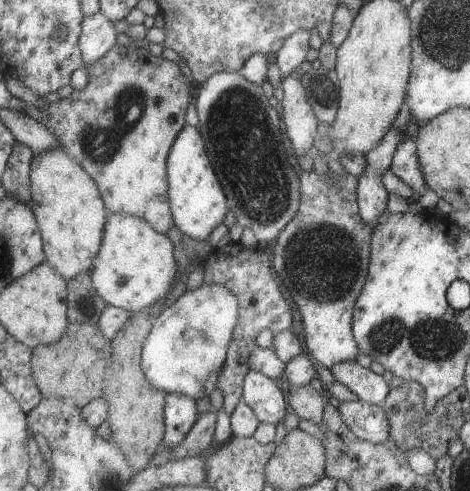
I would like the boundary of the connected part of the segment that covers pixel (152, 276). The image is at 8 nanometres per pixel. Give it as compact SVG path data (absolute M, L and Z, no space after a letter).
M109 212L104 223L104 234L100 248L93 258L93 263L88 271L91 274L96 292L108 305L123 308L129 313L137 313L153 305L158 299L164 298L171 285L174 284L177 271L174 245L169 236L156 232L156 229L142 217Z

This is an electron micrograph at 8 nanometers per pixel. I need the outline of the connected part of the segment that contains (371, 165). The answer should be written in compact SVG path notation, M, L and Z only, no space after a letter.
M390 127L375 148L365 154L365 168L357 178L357 203L362 218L368 224L372 224L386 210L390 190L383 182L383 176L392 164L404 131Z

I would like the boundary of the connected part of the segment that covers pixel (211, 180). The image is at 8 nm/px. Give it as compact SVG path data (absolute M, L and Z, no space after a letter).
M184 125L167 156L167 183L174 224L195 239L207 239L229 211L226 193L210 162L202 135L195 126Z

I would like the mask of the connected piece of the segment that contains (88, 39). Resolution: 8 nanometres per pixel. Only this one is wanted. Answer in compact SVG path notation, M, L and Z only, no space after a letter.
M101 10L85 16L82 21L79 45L84 65L97 63L116 45L116 26Z

